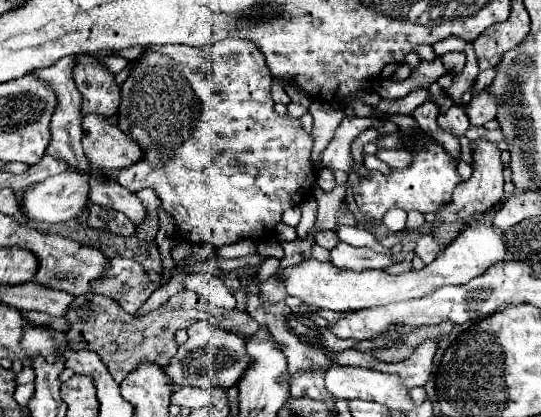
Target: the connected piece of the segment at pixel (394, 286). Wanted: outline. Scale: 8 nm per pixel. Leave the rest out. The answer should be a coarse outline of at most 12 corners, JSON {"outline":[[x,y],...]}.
{"outline":[[470,224],[420,272],[338,270],[276,272],[286,294],[362,310],[464,284],[506,258],[504,234]]}

